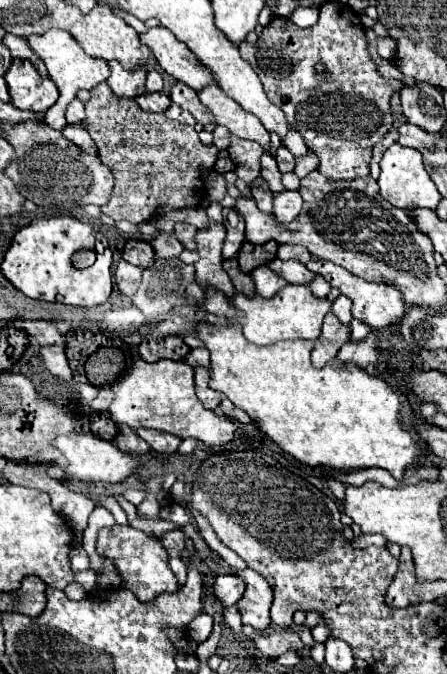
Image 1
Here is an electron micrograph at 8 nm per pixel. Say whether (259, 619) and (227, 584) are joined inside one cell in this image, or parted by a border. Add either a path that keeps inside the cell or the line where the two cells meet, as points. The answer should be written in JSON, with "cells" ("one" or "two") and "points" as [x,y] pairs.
{"cells":"two","points":[[235,605],[246,592],[245,581],[239,578],[237,573]]}

